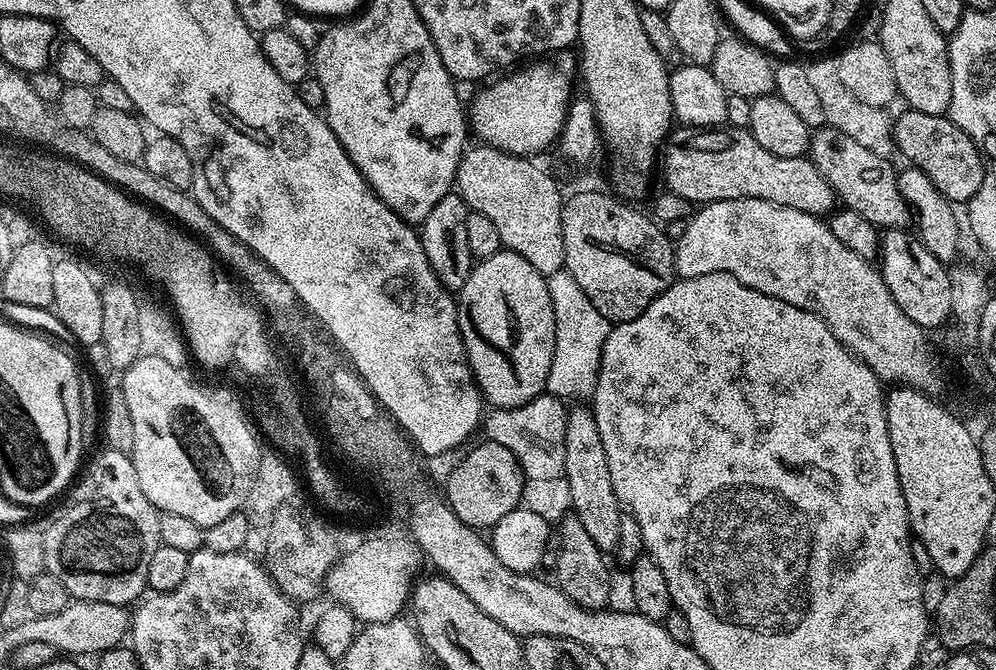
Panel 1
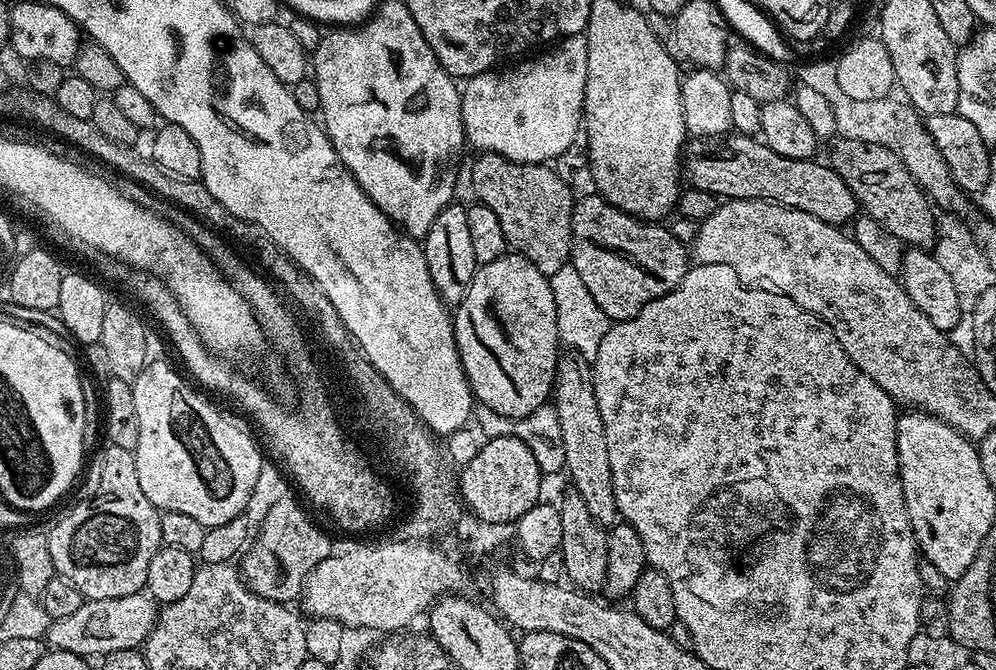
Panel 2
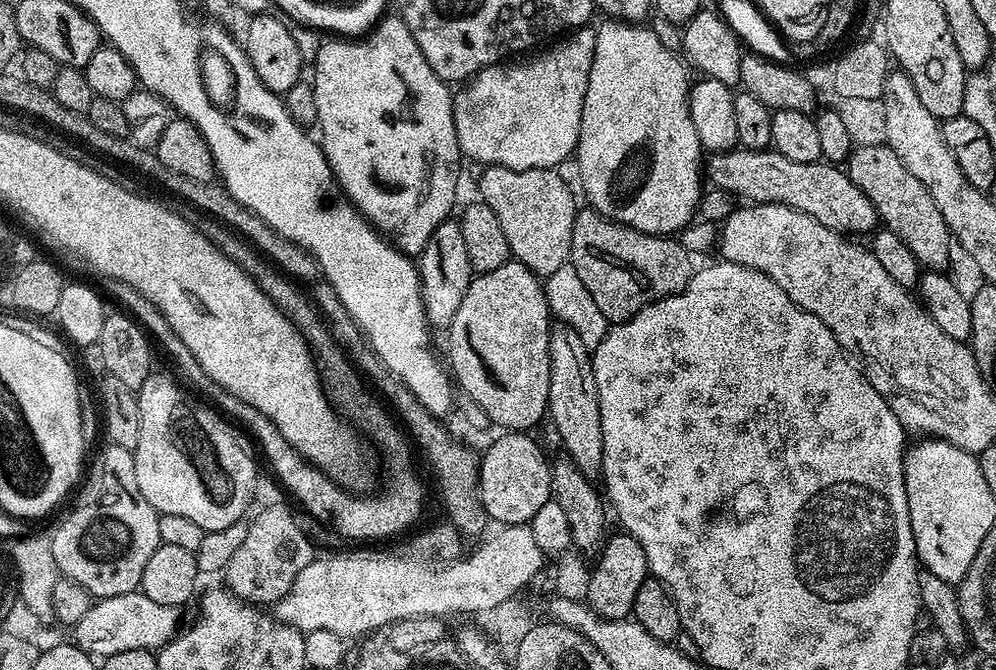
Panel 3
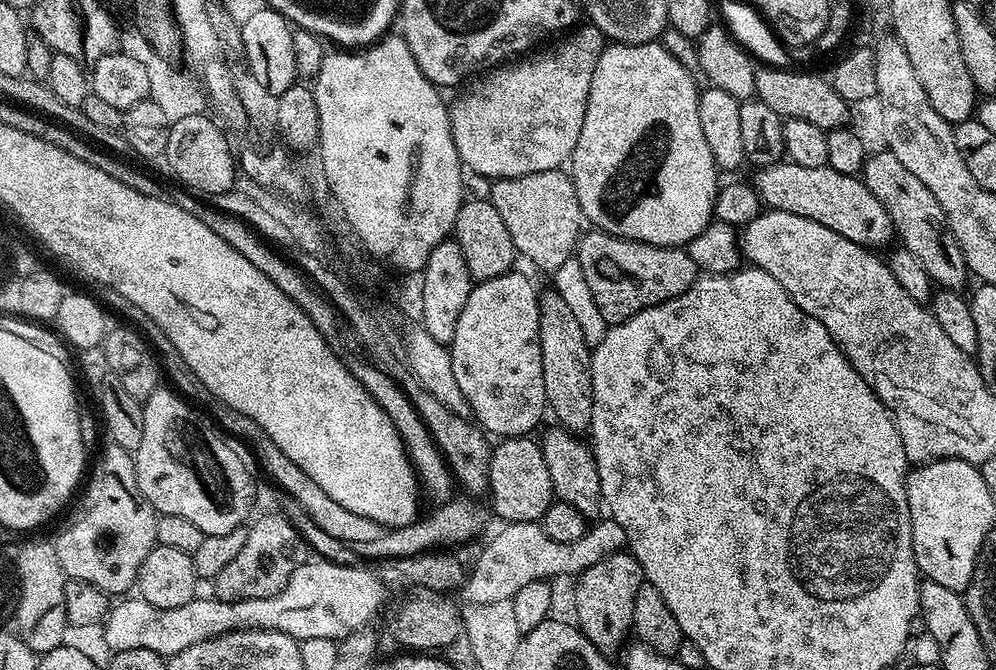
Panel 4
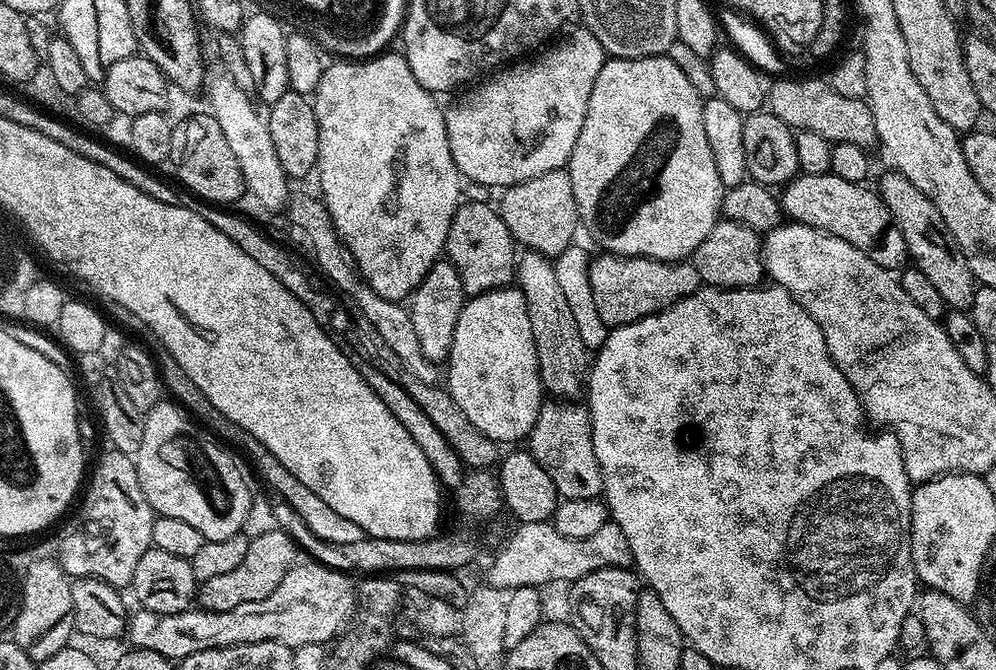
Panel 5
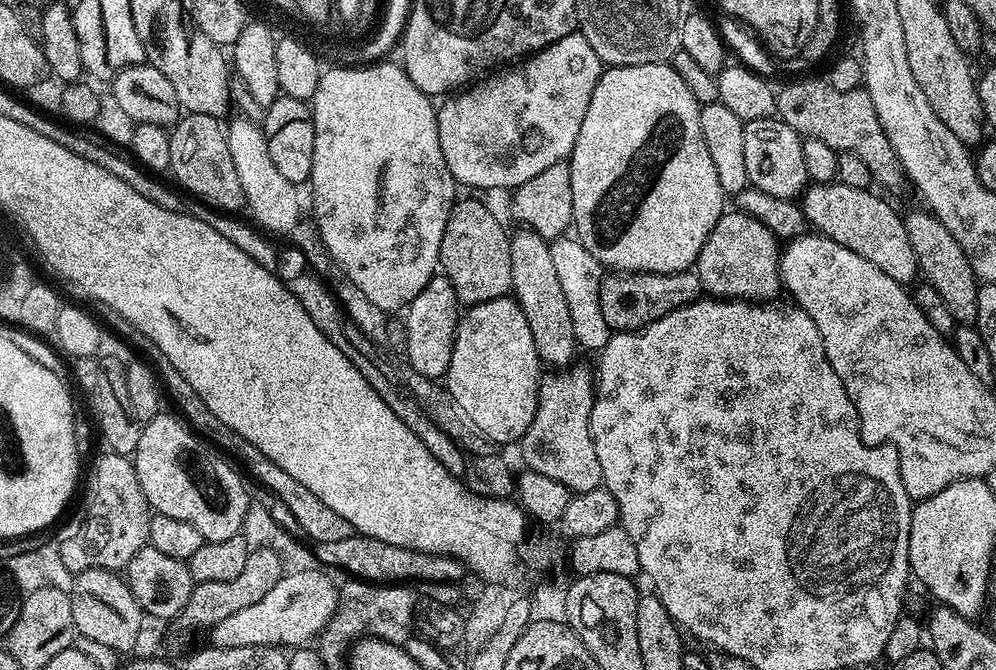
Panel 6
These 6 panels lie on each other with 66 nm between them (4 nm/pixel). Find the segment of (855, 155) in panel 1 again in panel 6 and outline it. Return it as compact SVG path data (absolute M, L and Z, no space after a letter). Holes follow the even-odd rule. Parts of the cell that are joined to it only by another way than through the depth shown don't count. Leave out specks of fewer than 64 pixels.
M931 210L923 211L907 213L904 216L904 225L910 238L910 246L914 246L919 271L923 279L930 286L934 286L934 290L938 290L938 295L942 297L942 302L946 302L950 314L954 314L957 325L975 325L980 289L977 274L970 266L962 246L958 246L954 234L950 234L950 230L942 226L942 222Z

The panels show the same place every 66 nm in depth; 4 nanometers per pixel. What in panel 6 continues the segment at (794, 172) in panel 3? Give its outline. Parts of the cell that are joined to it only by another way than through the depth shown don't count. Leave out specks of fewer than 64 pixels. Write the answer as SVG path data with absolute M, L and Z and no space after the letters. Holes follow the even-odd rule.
M839 182L813 183L802 193L804 217L819 235L829 236L834 242L854 250L854 254L874 262L874 266L878 266L882 274L890 274L894 282L911 285L917 279L918 265L914 246L910 246L904 216L896 213L882 197L874 193L867 188L855 188Z

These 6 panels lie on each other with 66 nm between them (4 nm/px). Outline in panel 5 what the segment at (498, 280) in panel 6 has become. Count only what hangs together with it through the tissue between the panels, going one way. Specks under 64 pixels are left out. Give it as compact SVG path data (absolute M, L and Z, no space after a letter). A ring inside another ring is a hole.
M480 200L461 203L460 209L454 214L454 222L450 222L450 234L444 247L447 259L458 270L458 278L462 278L465 297L509 287L516 279L518 245L493 205L491 208Z

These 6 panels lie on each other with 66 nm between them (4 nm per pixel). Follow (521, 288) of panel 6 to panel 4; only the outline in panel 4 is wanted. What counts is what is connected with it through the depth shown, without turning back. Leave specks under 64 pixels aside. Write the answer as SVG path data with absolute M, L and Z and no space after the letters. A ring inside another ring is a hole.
M555 290L541 291L538 296L538 338L542 350L542 382L546 386L547 407L556 415L555 423L573 434L584 434L592 427L592 348L582 338L582 326L574 319L570 306Z

